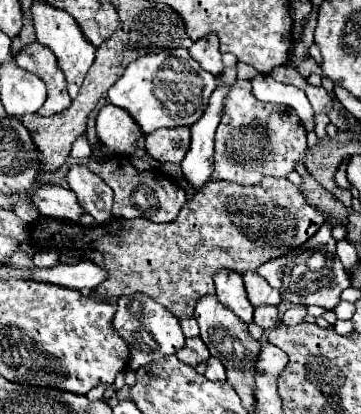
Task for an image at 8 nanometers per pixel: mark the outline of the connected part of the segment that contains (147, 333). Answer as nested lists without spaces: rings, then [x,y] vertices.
[[[141,293],[121,297],[117,301],[117,311],[113,315],[113,331],[127,343],[129,367],[133,371],[139,369],[141,365],[155,361],[155,359],[177,353],[185,343],[179,319],[175,315],[171,315],[163,305],[159,305],[157,301],[153,301],[151,297],[141,295]]]

